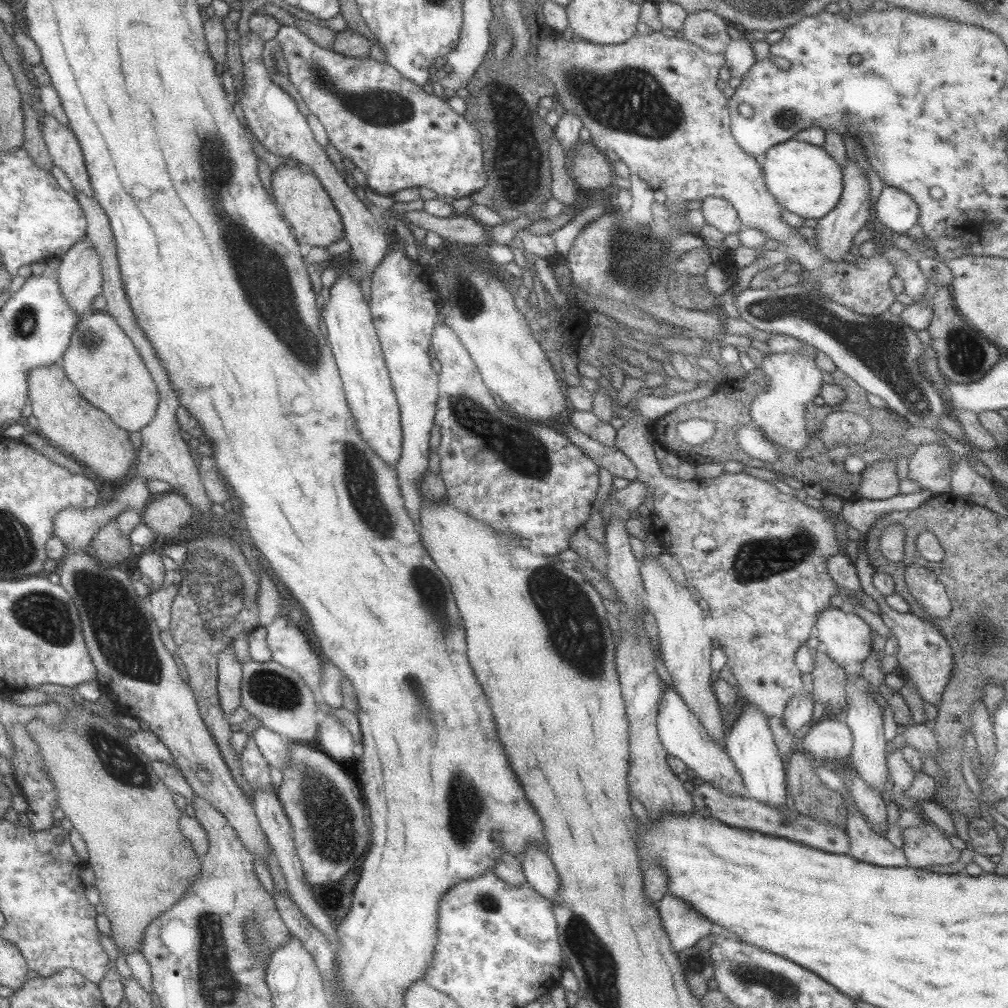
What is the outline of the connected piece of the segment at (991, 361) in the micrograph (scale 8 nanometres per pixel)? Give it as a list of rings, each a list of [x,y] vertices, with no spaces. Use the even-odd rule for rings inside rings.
[[[932,285],[924,298],[916,300],[908,298],[904,293],[897,296],[896,300],[905,305],[912,305],[918,301],[927,302],[932,309],[932,318],[928,325],[930,333],[930,346],[936,351],[939,369],[950,380],[960,384],[978,382],[987,372],[990,372],[1001,358],[1000,350],[990,344],[986,338],[982,338],[974,328],[970,328],[963,316],[957,310],[953,294],[947,286]]]

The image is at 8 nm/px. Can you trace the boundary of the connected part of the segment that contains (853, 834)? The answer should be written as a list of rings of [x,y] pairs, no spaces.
[[[844,798],[845,812],[848,814],[846,832],[851,844],[848,855],[876,866],[898,868],[912,866],[903,848],[897,848],[886,837],[874,833],[874,830],[860,816],[859,809],[853,802],[855,802],[853,798],[851,801]]]

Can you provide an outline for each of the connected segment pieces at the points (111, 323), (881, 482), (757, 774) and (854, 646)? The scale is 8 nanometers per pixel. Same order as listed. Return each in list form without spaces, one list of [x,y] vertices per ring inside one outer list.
[[[93,310],[79,317],[60,364],[80,394],[110,416],[116,426],[128,432],[139,431],[155,417],[159,403],[157,384],[125,330],[105,311]]]
[[[879,460],[861,472],[858,494],[861,499],[886,500],[900,493],[896,461]]]
[[[744,704],[740,718],[727,732],[725,742],[728,755],[744,777],[744,784],[747,788],[745,796],[779,809],[790,807],[787,802],[787,773],[784,770],[782,758],[778,754],[770,724],[768,724],[766,716],[756,708],[756,705]]]
[[[828,607],[818,617],[815,635],[838,664],[864,664],[871,655],[871,626],[847,608]]]

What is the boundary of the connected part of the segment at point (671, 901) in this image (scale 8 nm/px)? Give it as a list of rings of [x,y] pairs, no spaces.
[[[665,894],[656,907],[670,944],[678,953],[692,948],[714,929],[715,925],[711,920],[698,914],[687,902],[673,894]]]

